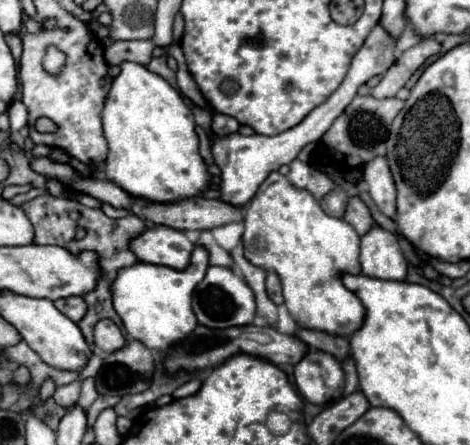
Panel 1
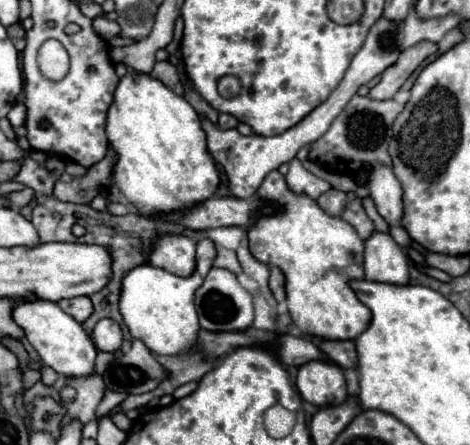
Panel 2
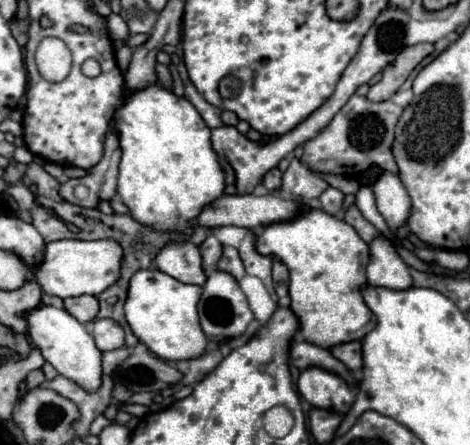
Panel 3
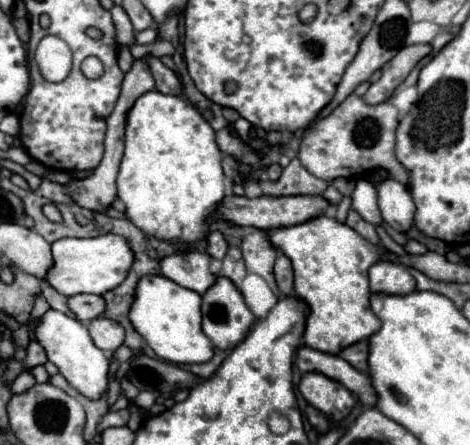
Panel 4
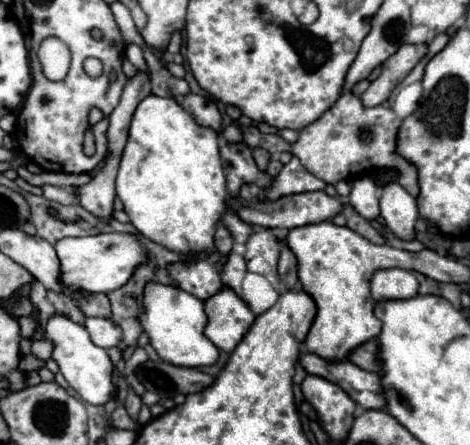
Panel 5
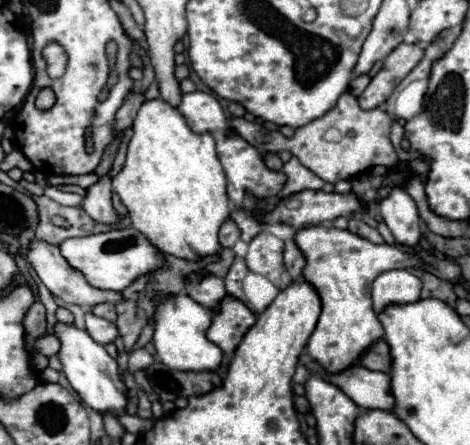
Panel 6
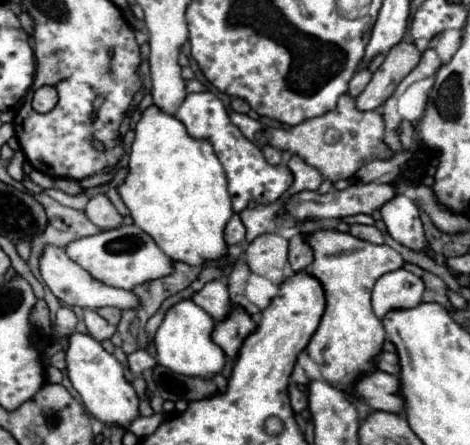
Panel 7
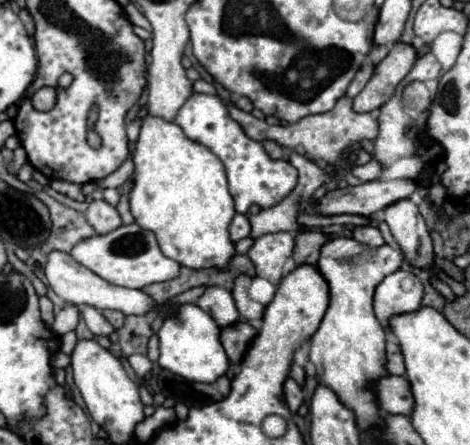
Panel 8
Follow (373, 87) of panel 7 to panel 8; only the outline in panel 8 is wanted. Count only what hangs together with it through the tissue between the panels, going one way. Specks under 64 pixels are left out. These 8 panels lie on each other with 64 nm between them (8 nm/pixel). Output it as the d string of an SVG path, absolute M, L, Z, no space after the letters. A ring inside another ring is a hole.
M396 42L394 48L388 52L388 56L376 66L374 76L368 80L364 90L354 98L354 110L372 112L384 106L392 98L396 86L410 72L414 62L416 50L410 44Z

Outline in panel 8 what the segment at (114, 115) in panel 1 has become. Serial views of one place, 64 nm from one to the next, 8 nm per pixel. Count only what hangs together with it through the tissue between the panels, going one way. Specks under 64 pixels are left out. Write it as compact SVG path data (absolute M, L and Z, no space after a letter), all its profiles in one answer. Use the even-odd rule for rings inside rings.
M146 116L142 122L140 138L134 146L134 164L136 170L132 176L134 188L130 192L130 210L136 224L156 234L164 256L186 268L228 268L232 256L236 254L234 242L228 236L228 224L232 222L236 210L228 192L226 172L220 158L214 156L206 146L186 138L178 124Z

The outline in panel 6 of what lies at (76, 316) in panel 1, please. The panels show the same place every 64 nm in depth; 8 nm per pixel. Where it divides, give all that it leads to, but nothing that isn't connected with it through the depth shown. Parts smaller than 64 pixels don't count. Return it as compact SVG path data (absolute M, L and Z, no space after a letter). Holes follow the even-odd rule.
M98 304L92 308L92 312L100 318L106 318L108 322L114 322L116 320L116 312L114 312L114 306L112 304Z

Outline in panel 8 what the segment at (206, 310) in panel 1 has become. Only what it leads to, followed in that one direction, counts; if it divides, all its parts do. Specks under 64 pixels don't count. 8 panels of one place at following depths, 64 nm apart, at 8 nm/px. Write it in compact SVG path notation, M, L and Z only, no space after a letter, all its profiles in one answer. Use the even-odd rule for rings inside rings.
M238 322L236 326L230 326L230 328L222 328L222 346L226 348L226 354L228 358L234 362L234 364L240 364L250 342L254 340L256 336L256 330L248 324L248 322Z

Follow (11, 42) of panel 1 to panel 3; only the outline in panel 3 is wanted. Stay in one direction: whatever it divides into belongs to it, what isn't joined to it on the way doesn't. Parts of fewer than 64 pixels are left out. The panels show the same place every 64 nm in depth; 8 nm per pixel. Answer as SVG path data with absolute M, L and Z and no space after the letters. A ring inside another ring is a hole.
M14 18L14 20L10 22L10 30L12 30L12 34L14 34L14 38L16 38L16 42L18 42L20 46L24 46L24 44L28 42L28 22L26 22L26 20Z

